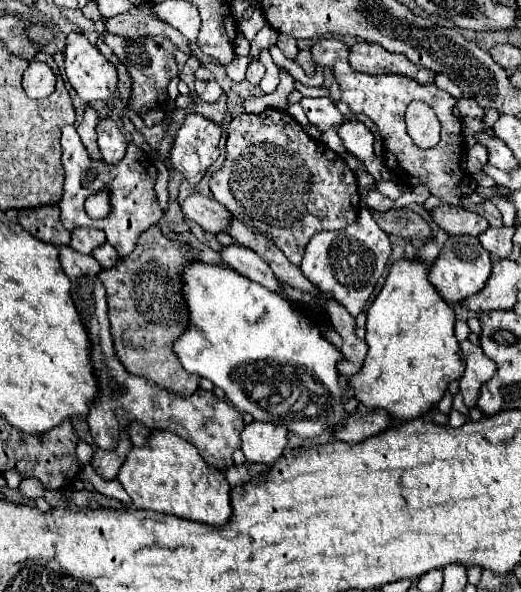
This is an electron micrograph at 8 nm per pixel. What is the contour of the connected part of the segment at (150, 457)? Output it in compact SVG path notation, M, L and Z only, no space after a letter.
M155 430L143 448L131 448L117 480L141 510L173 514L199 524L223 528L231 520L231 486L221 470L199 458L195 446L169 430Z

